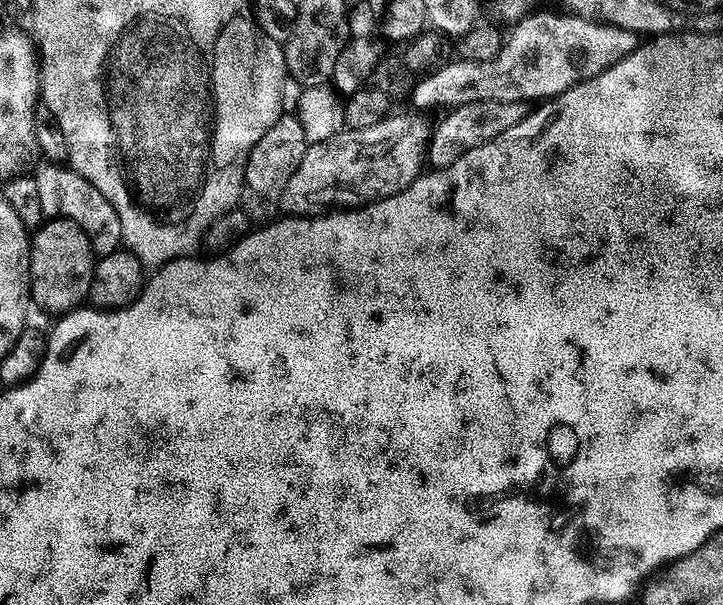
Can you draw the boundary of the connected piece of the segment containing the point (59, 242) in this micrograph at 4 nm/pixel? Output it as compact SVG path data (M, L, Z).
M49 219L35 229L28 249L30 254L30 300L44 312L63 314L88 300L92 285L94 253L88 235L69 220Z

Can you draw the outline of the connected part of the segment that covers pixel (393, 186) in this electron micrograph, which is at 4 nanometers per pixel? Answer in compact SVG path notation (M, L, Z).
M389 114L382 122L374 122L374 126L366 126L362 130L344 130L328 140L309 143L297 169L286 182L286 190L280 199L281 209L288 216L323 216L333 210L347 210L359 208L362 204L372 204L410 186L410 182L414 182L425 167L430 135L430 124L420 117L423 115L412 115L416 116Z

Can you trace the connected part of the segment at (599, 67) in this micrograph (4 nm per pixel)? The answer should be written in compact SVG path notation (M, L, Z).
M537 10L529 11L527 16L523 16L521 20L515 21L511 25L512 33L504 40L504 45L499 48L498 51L491 58L493 60L485 59L483 62L477 62L474 60L465 60L463 58L455 58L447 64L447 62L441 63L433 71L429 71L427 74L421 75L419 79L412 85L410 93L410 101L412 100L413 109L424 110L420 108L447 108L453 109L457 104L469 104L470 102L486 102L487 100L493 100L494 102L514 102L515 100L523 100L525 102L540 102L545 98L551 98L557 96L560 92L565 92L567 88L574 87L575 84L580 83L581 80L589 80L594 78L598 74L602 74L602 70L606 70L610 66L614 66L614 62L618 62L622 58L626 58L630 53L638 46L637 33L627 32L621 28L616 28L613 24L600 24L597 20L587 20L582 16L573 16L567 11L559 10L560 12L536 12Z

